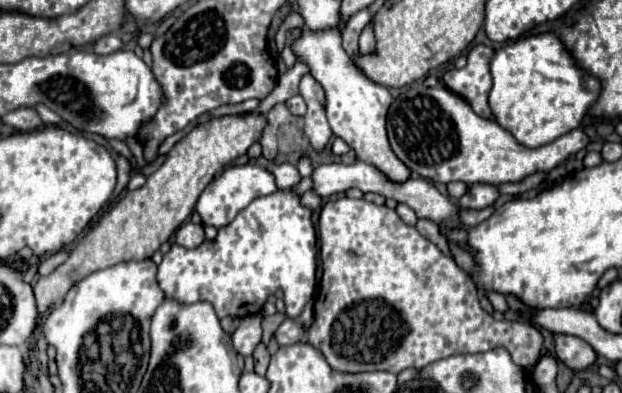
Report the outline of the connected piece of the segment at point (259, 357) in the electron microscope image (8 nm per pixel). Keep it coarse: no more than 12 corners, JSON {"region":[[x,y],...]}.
{"region":[[260,345],[254,349],[254,371],[264,375],[270,353]]}

